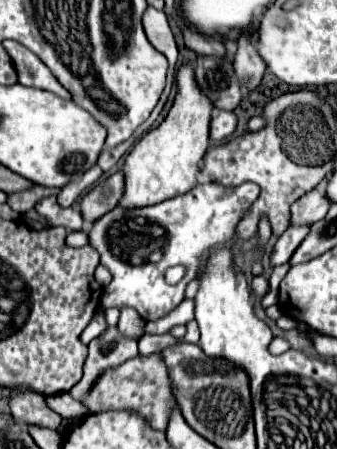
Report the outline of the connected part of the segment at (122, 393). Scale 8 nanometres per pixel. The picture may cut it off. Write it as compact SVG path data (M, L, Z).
M158 353L148 355L148 357L138 355L132 361L126 361L120 367L116 367L112 371L106 371L98 379L98 383L94 385L94 389L90 391L90 395L84 401L84 405L92 413L134 411L136 415L146 419L150 423L150 427L160 429L160 431L166 429L172 403L174 403L174 395L172 395L172 389L170 389L170 377L168 377L166 365L164 365L164 361Z

